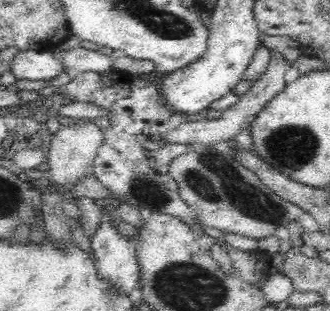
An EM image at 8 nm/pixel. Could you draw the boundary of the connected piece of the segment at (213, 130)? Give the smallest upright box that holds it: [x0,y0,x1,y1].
[160,53,292,146]

